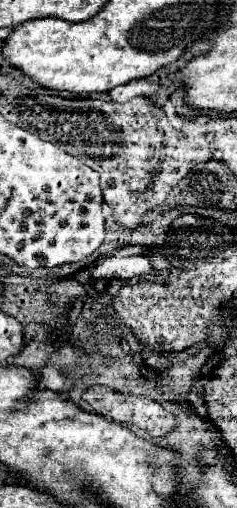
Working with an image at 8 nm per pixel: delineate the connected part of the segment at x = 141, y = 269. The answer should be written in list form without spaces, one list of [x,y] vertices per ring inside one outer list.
[[[134,255],[134,257],[104,257],[98,259],[90,267],[90,279],[132,279],[136,275],[150,275],[152,265],[146,255]]]

